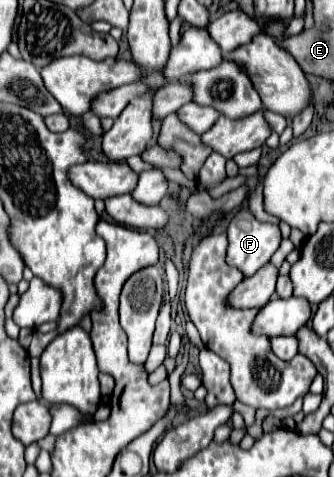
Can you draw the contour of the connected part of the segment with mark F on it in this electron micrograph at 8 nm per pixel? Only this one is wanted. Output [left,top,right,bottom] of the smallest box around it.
[228,208,282,276]

